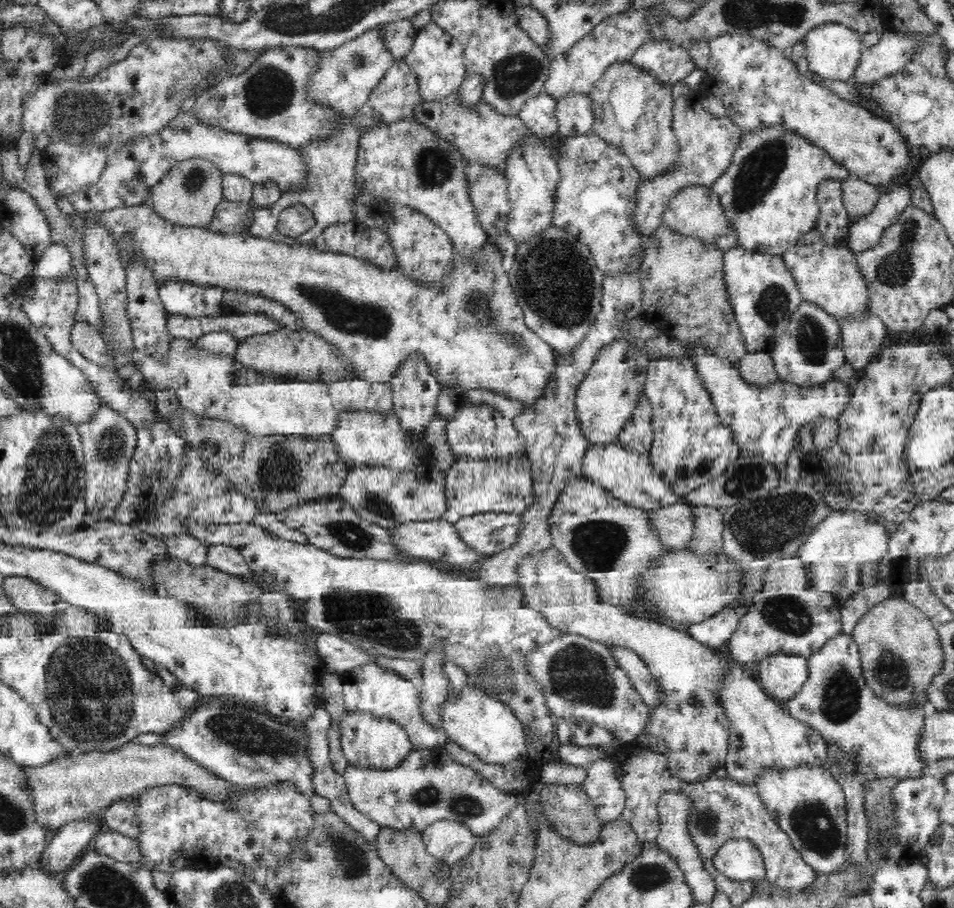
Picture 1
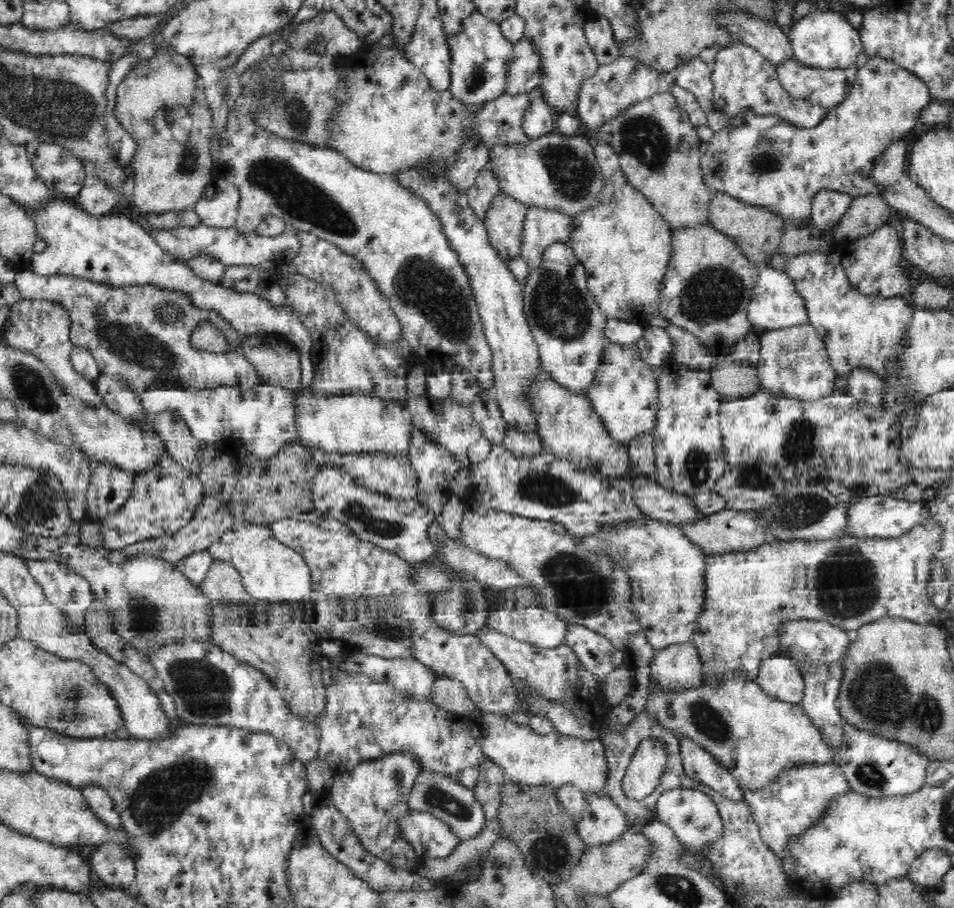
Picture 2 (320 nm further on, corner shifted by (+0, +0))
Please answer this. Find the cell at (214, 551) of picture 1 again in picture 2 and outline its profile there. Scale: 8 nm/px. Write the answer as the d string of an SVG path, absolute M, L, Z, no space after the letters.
M224 560L210 565L205 580L199 586L201 592L210 600L230 602L230 600L252 600L245 590L240 572L230 562Z

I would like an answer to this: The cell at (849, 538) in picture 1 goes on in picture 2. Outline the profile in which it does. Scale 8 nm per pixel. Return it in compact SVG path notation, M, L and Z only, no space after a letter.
M890 494L863 497L847 509L847 521L843 528L843 535L853 536L860 540L897 539L898 536L910 532L926 517L926 508L926 503L898 500Z

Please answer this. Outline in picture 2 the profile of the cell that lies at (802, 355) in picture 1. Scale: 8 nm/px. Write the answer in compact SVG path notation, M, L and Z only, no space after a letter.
M806 322L780 330L764 331L759 335L759 339L760 359L756 367L762 387L800 400L813 401L830 396L835 389L837 374L826 351L824 340L815 326Z

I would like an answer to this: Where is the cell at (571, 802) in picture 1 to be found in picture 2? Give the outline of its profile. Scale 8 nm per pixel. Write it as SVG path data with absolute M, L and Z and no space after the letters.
M506 782L502 788L502 804L498 810L498 819L502 821L502 832L506 838L514 837L519 841L526 863L532 867L534 875L544 877L550 883L560 882L569 877L571 868L578 864L579 858L587 845L578 835L578 822L572 813L566 812L566 807L558 801L557 788L554 785L526 785Z

